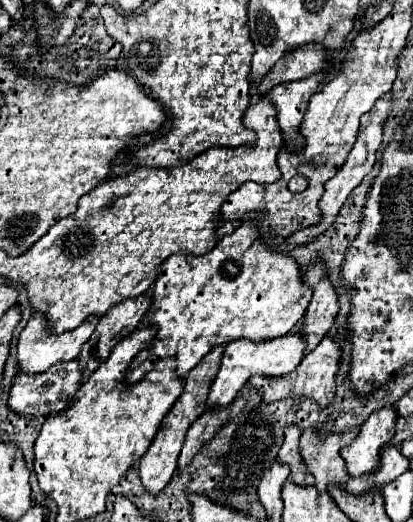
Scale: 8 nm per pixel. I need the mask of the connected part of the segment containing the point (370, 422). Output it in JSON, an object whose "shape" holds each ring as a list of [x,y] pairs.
{"shape":[[[386,406],[374,412],[364,422],[364,426],[360,428],[358,436],[350,446],[344,446],[340,450],[346,462],[346,470],[352,478],[376,470],[380,460],[380,448],[384,446],[384,442],[390,442],[394,436],[394,424],[396,424],[396,412],[394,408]]]}

